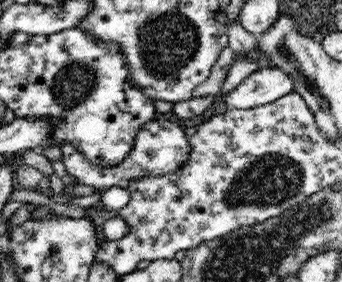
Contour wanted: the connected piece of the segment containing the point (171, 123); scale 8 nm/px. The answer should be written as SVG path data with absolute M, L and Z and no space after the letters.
M165 116L155 118L150 123L144 124L138 133L131 154L127 155L121 164L116 164L114 167L94 165L80 155L71 144L61 144L62 161L67 174L77 179L76 184L87 184L87 186L95 188L94 192L101 192L101 190L106 191L111 187L127 189L131 181L141 176L163 176L164 173L175 172L187 162L191 146L189 145L189 136L181 122Z

